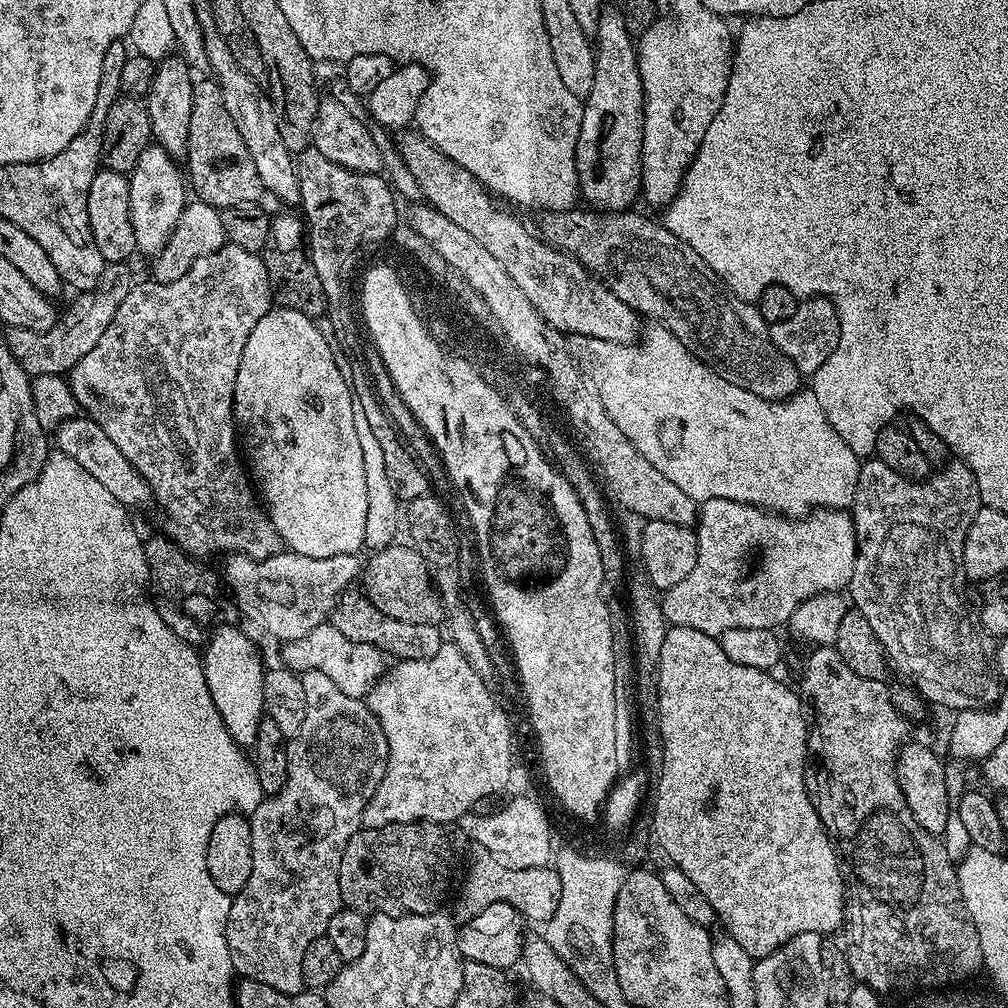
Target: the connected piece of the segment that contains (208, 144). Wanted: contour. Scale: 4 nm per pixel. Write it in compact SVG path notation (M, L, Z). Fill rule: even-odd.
M207 79L195 81L194 99L190 109L186 176L190 181L191 191L193 188L196 191L193 193L199 199L221 210L255 205L259 201L256 199L263 197L265 191L258 178L254 158L250 158L250 150L246 150L242 134L238 134L238 126L234 126L234 118L230 118L226 102L222 102L220 85L215 79Z

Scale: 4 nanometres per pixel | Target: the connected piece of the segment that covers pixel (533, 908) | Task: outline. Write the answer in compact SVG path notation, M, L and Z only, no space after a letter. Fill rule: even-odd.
M472 844L472 857L468 860L468 869L464 872L464 885L460 888L460 897L456 905L450 909L453 921L467 922L474 919L486 906L503 904L509 908L516 908L522 913L525 921L541 920L547 922L554 914L554 910L561 901L561 879L555 867L546 868L511 868L503 864L490 850Z

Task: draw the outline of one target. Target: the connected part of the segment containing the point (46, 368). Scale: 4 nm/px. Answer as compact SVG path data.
M131 263L109 264L104 269L102 278L98 278L98 286L93 292L79 293L75 298L76 301L68 308L68 313L63 313L62 319L53 324L47 332L39 334L24 334L21 329L9 327L8 333L5 334L3 343L14 354L16 361L22 366L22 370L26 370L28 375L34 376L64 376L72 371L72 367L78 362L82 362L82 358L86 358L86 354L90 354L97 346L100 345L102 334L106 334L106 326L110 326L110 322L114 322L114 314L118 314L118 306L122 306L122 298L126 298L126 294L130 294L130 290L134 286L132 280Z

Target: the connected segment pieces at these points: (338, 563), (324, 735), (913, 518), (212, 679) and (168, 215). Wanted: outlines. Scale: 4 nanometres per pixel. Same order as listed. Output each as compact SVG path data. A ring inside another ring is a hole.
M281 550L276 556L255 560L242 552L225 555L222 580L239 615L257 624L268 636L279 642L297 640L314 626L331 617L340 597L357 583L362 560L356 554L334 554L334 558L306 558L297 552Z
M318 670L303 673L308 689L308 709L302 730L288 740L288 777L277 796L265 796L251 812L252 865L246 886L232 897L230 918L226 922L226 942L230 946L232 967L241 977L266 982L282 994L305 991L302 957L306 946L325 935L330 918L342 907L338 874L342 850L354 833L360 831L360 819L366 802L374 794L388 765L388 743L378 718L361 697L342 694L326 674Z
M868 458L860 465L858 486L854 490L854 498L850 509L854 530L856 531L856 557L854 558L854 574L850 578L846 592L854 605L855 611L861 612L866 618L866 622L870 622L870 626L874 630L876 637L880 639L880 645L884 647L889 661L895 667L897 664L913 680L909 681L914 685L916 691L924 697L925 701L929 705L941 704L944 708L954 708L953 710L957 713L970 711L973 708L990 709L1002 695L1002 689L1000 689L1002 680L996 667L997 645L994 643L993 637L989 636L985 632L984 627L980 625L977 613L973 609L971 612L964 605L964 600L960 597L960 584L956 581L956 572L958 576L958 558L964 555L966 534L970 530L974 518L980 512L981 507L978 482L967 464L959 458L945 463L939 470L933 471L928 479L919 482L908 480L902 474L890 470L890 466L886 466L886 462Z
M220 626L209 635L202 648L206 686L210 686L210 698L214 698L214 706L218 706L218 714L222 714L222 722L226 722L226 730L230 730L230 738L241 748L248 750L256 743L258 726L266 718L264 711L264 673L266 664L260 661L260 652L252 645L252 640L244 632L232 628L236 626Z
M152 142L142 150L136 167L128 176L128 185L130 186L130 222L134 226L137 253L145 252L148 258L155 258L162 250L162 246L166 246L174 226L178 226L178 218L182 218L182 210L186 203L185 173L165 148Z

